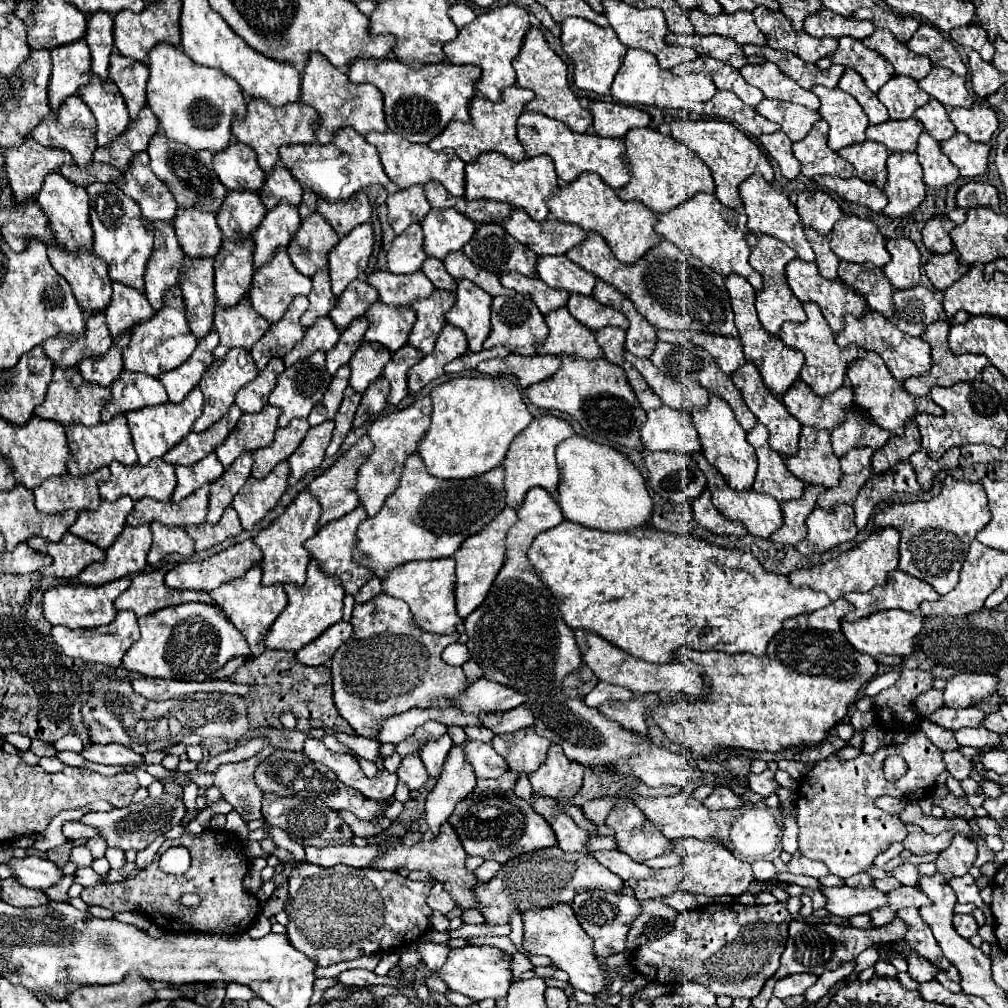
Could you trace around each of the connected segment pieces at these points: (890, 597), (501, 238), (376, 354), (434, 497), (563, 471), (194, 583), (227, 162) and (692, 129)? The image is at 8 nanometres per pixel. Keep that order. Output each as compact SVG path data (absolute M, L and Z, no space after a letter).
M894 570L890 572L888 582L884 586L876 586L874 590L866 594L848 592L844 598L854 604L854 612L846 616L848 622L854 622L868 614L888 610L888 608L900 608L906 612L914 612L920 606L920 602L938 600L940 594L928 582L918 580L902 570Z
M480 224L472 240L462 248L462 252L480 268L494 274L516 270L524 276L536 276L538 256L510 236L500 224Z
M362 342L360 348L354 352L354 356L350 358L352 368L350 386L362 394L368 388L368 384L382 374L384 364L390 360L390 356L392 356L390 350L384 348L382 344Z
M412 454L406 460L404 476L396 492L384 502L374 518L366 518L364 524L360 524L354 558L372 568L380 580L386 580L392 568L406 562L452 556L468 536L480 532L498 516L496 502L500 514L506 506L504 466L496 466L468 480L442 480L428 474L424 460Z
M576 434L558 444L556 460L558 460L558 468L560 468L558 504L560 504L566 520L572 520L576 524L584 524L590 528L598 528L598 530L630 530L630 528L644 526L650 522L652 498L648 496L644 476L622 452L614 450L612 446L592 442L584 436Z
M244 540L240 544L234 544L218 554L212 554L204 560L196 560L196 562L182 562L178 566L174 566L168 574L166 574L166 584L170 588L184 588L184 590L214 590L218 588L224 580L234 580L238 576L242 576L248 568L252 568L254 564L258 564L262 560L262 550L256 546L254 540Z
M242 142L214 154L214 170L228 190L260 190L266 174L258 166L256 152Z
M674 120L674 122L670 122L670 128L672 128L672 136L676 140L686 144L692 152L696 152L698 158L702 158L704 164L708 164L708 168L712 170L714 184L716 184L714 194L724 206L734 208L734 210L742 208L740 198L738 198L738 186L748 176L752 176L752 172L760 172L768 182L774 180L774 170L772 170L768 158L764 156L764 152L734 124L722 122L722 120L698 120L698 122Z

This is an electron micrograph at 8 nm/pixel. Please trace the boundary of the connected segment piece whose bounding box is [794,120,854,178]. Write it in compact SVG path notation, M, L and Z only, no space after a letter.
M818 120L810 134L794 144L794 156L802 162L802 174L814 178L820 174L830 174L838 178L850 178L854 174L852 164L842 160L834 150L828 148L828 122Z

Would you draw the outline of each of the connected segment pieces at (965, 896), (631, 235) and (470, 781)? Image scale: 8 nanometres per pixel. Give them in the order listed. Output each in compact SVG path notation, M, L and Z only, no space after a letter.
M970 874L960 876L960 878L952 878L948 884L950 884L950 888L954 890L954 894L958 896L958 902L960 902L960 904L970 902L970 904L978 906L980 910L984 910L984 902L980 900L978 886L976 886L976 882L974 882L974 878L972 878Z
M582 172L578 176L578 180L566 184L566 186L560 186L554 192L554 196L550 196L548 208L550 208L550 214L562 222L576 224L584 232L602 234L606 238L612 254L616 254L616 258L622 260L624 264L636 262L640 256L644 256L644 252L648 252L654 244L658 244L662 240L654 232L654 224L656 224L654 212L636 200L622 202L616 196L616 192L612 188L604 186L600 176L596 176L596 174Z
M454 744L452 750L448 752L448 758L444 760L442 774L438 776L434 790L426 798L424 818L428 822L428 828L434 832L434 836L440 824L448 820L454 806L462 798L466 798L466 794L474 790L474 786L476 786L476 774L466 758L464 744L460 746Z

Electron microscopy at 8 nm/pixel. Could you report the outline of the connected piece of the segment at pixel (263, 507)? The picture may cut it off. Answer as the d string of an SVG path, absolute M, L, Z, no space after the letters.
M284 460L276 464L274 470L262 480L254 476L246 480L246 484L240 488L240 492L234 496L234 502L232 502L244 530L250 530L268 510L276 506L276 502L288 488L288 472L290 472L290 466Z

